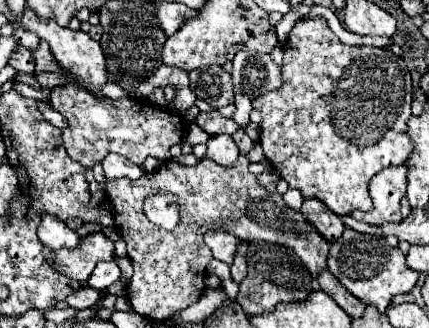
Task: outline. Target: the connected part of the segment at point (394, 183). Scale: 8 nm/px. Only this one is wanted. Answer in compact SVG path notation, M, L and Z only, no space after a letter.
M406 165L382 169L370 181L370 197L374 209L370 213L354 211L352 217L364 221L368 225L384 225L384 223L400 223L400 199L406 195Z

